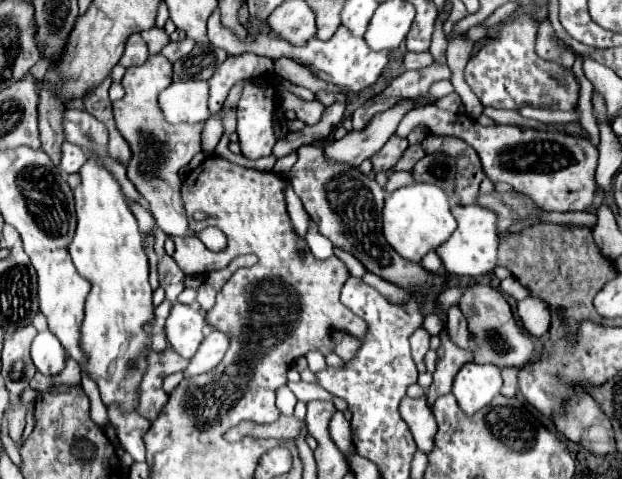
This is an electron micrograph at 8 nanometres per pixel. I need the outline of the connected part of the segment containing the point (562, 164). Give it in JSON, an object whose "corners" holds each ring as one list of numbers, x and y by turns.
{"corners":[[433,105,409,111,399,123,395,135,407,137,413,129,427,129,431,135,463,139,479,153,483,171,493,183,503,181,513,185,517,191,531,197,541,211,587,211,595,199,595,169,599,153,587,137,573,137,559,131,537,131,515,125,483,127,467,113,455,115]]}

